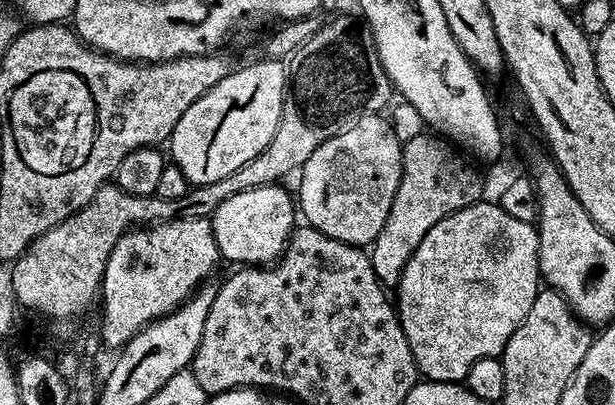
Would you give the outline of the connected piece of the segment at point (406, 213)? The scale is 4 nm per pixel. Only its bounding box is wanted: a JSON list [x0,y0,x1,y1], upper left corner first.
[368,132,482,287]

